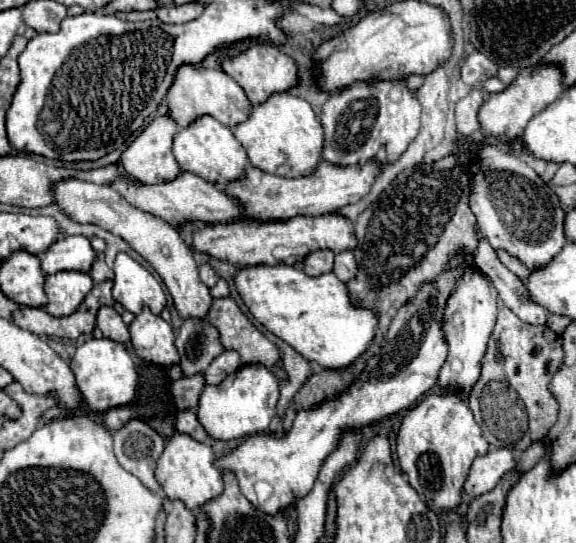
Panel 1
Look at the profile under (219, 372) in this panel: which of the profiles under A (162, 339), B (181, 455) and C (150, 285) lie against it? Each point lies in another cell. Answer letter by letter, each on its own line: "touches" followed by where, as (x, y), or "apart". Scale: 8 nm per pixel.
A: apart
B: apart
C: apart

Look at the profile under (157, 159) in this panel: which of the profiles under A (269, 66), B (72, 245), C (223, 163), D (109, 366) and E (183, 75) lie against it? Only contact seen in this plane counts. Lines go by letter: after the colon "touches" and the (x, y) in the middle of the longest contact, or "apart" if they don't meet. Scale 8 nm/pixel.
A: apart
B: apart
C: touches (173, 152)
D: apart
E: touches (173, 121)

